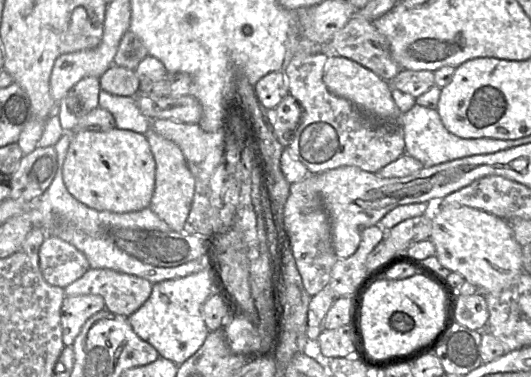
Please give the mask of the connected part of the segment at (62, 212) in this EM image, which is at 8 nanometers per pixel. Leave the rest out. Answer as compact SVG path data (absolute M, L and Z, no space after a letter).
M65 132L54 145L57 153L58 168L56 175L47 188L39 197L42 205L49 205L54 218L54 230L50 230L46 235L56 236L76 247L82 252L89 262L90 268L94 269L111 269L121 273L134 275L156 284L165 280L172 280L186 277L203 270L205 266L203 260L193 260L175 267L157 267L144 263L137 258L121 250L110 237L110 232L116 228L157 230L168 232L170 227L166 222L161 220L149 207L126 213L116 213L110 211L99 211L86 206L75 199L67 190L62 167L68 148L72 139L72 132Z

